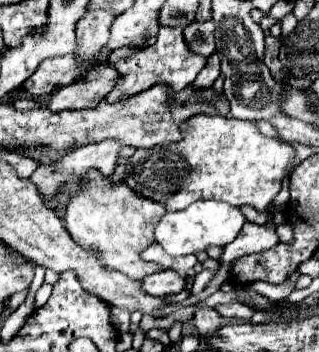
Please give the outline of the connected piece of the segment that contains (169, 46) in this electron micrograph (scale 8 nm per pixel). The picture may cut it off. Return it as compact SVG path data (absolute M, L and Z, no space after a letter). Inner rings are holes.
M161 28L157 42L145 50L129 50L129 48L115 50L109 56L109 62L115 64L117 72L123 76L119 84L111 90L107 100L119 100L119 98L133 96L155 84L165 84L169 90L175 90L175 92L187 88L195 80L195 76L203 70L203 66L207 64L207 58L189 50L181 32L183 32L181 28Z

